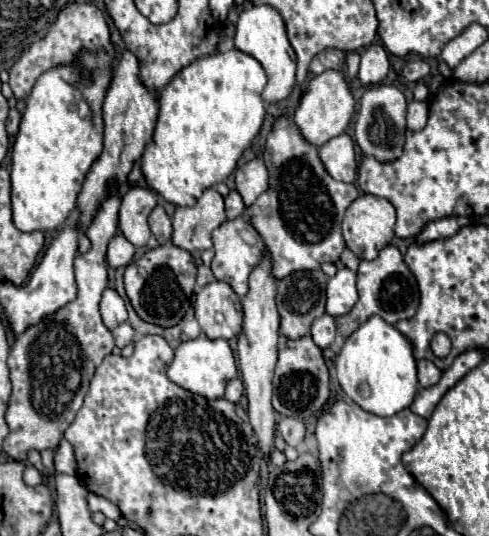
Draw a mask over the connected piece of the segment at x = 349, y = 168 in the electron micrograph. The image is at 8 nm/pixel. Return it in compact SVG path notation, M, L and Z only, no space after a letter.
M344 132L336 138L330 138L324 146L320 146L320 158L334 176L334 180L342 182L354 182L356 180L356 152L352 138Z

